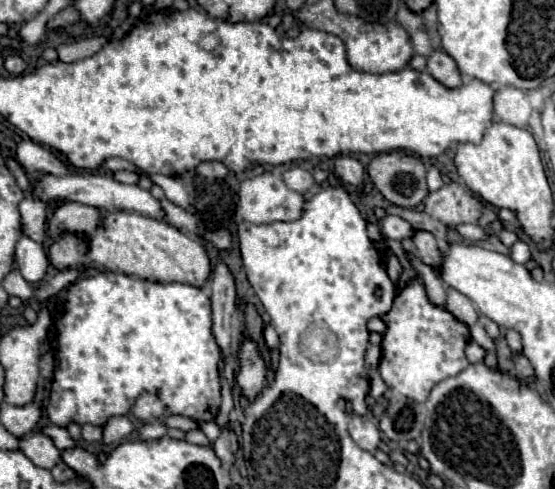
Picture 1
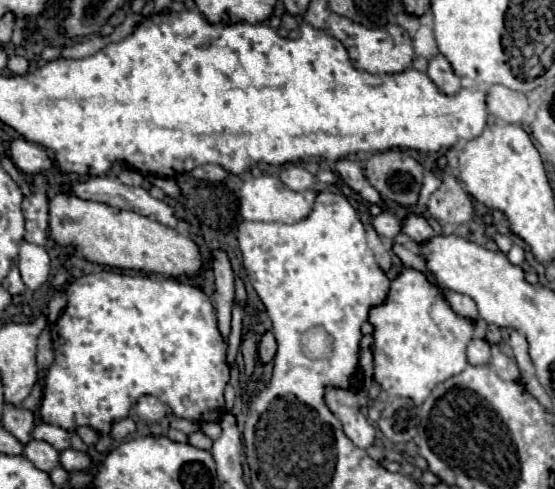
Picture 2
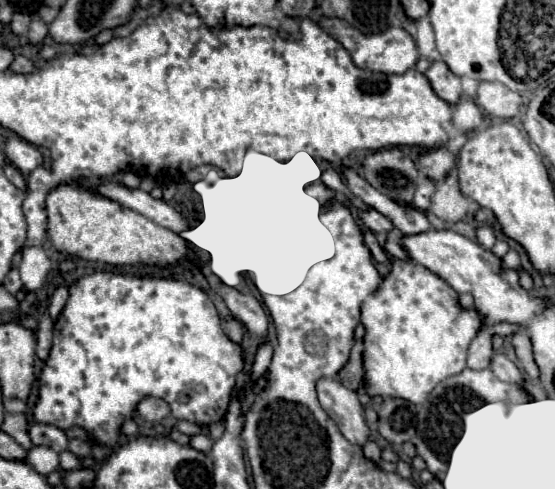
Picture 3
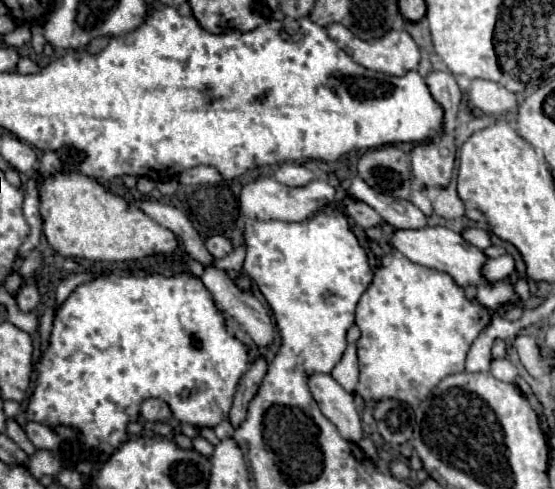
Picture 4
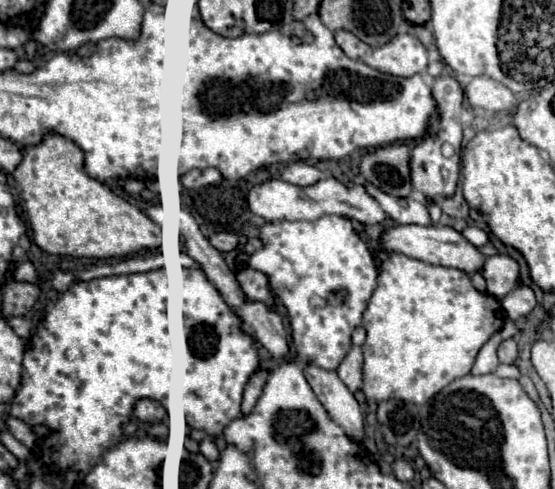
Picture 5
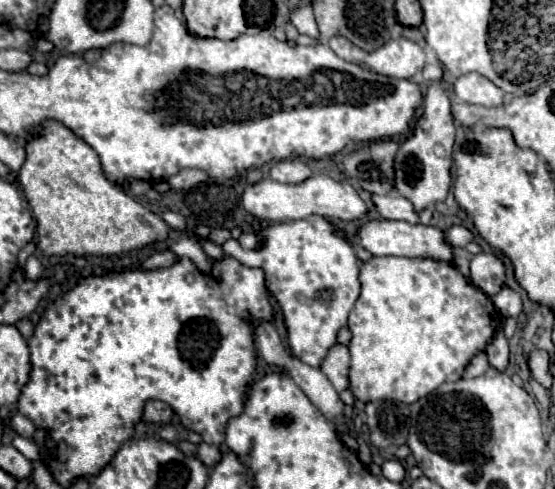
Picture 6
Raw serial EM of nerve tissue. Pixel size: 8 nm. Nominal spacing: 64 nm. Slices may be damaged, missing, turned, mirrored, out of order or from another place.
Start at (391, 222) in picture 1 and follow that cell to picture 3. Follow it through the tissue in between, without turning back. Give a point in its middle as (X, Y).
(372, 219)

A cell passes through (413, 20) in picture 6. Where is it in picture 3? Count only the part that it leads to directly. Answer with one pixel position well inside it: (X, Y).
(416, 5)

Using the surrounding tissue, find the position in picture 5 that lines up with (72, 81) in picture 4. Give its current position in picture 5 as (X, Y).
(64, 81)

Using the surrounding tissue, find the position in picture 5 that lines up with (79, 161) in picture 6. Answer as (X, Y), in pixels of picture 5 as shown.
(69, 161)

